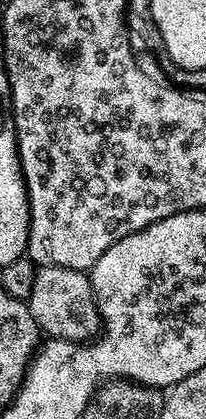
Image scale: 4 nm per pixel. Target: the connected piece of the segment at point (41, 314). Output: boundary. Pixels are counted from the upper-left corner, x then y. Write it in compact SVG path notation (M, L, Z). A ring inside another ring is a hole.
M43 266L34 273L27 299L38 331L49 338L87 342L98 337L101 313L95 300L92 277L86 271L62 266Z

